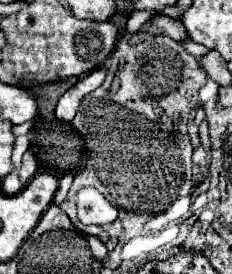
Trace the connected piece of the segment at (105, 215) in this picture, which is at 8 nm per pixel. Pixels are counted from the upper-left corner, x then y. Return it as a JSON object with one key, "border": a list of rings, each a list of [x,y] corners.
{"border":[[[82,188],[76,196],[78,204],[78,220],[82,224],[110,224],[118,218],[118,210],[96,190]]]}

